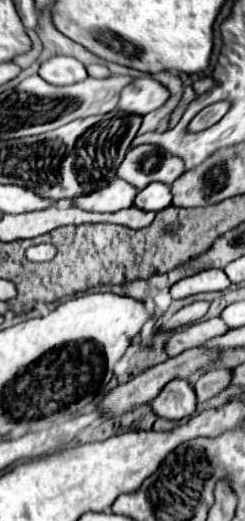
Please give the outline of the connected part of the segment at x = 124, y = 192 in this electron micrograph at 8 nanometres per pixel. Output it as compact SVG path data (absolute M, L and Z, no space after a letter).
M113 180L105 188L99 188L87 196L75 196L71 198L71 206L87 210L87 212L117 212L123 208L129 208L133 204L133 198L137 194L137 188L131 188L125 180Z

